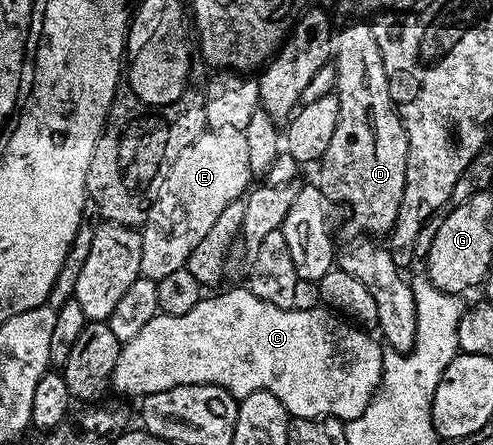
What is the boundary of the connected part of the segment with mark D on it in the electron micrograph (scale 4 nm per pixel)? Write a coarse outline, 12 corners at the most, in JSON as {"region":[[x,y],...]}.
{"region":[[365,21],[335,35],[323,156],[357,227],[399,217],[409,142]]}

